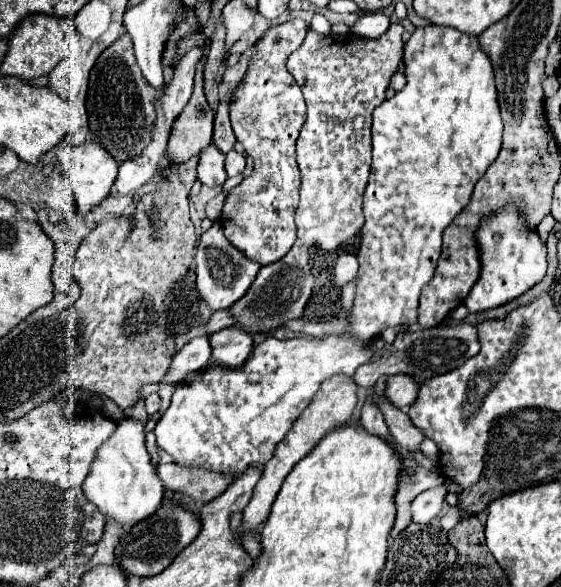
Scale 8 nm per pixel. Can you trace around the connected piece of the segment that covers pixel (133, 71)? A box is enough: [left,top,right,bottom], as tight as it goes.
[87,34,173,164]

